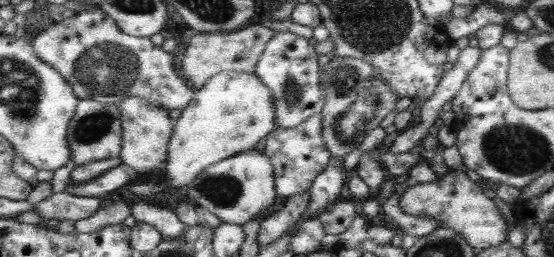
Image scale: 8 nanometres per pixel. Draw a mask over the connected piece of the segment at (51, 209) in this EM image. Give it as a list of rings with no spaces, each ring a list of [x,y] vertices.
[[[70,192],[53,193],[35,204],[35,211],[46,221],[73,222],[93,217],[101,208],[101,200],[95,197],[77,196]]]

